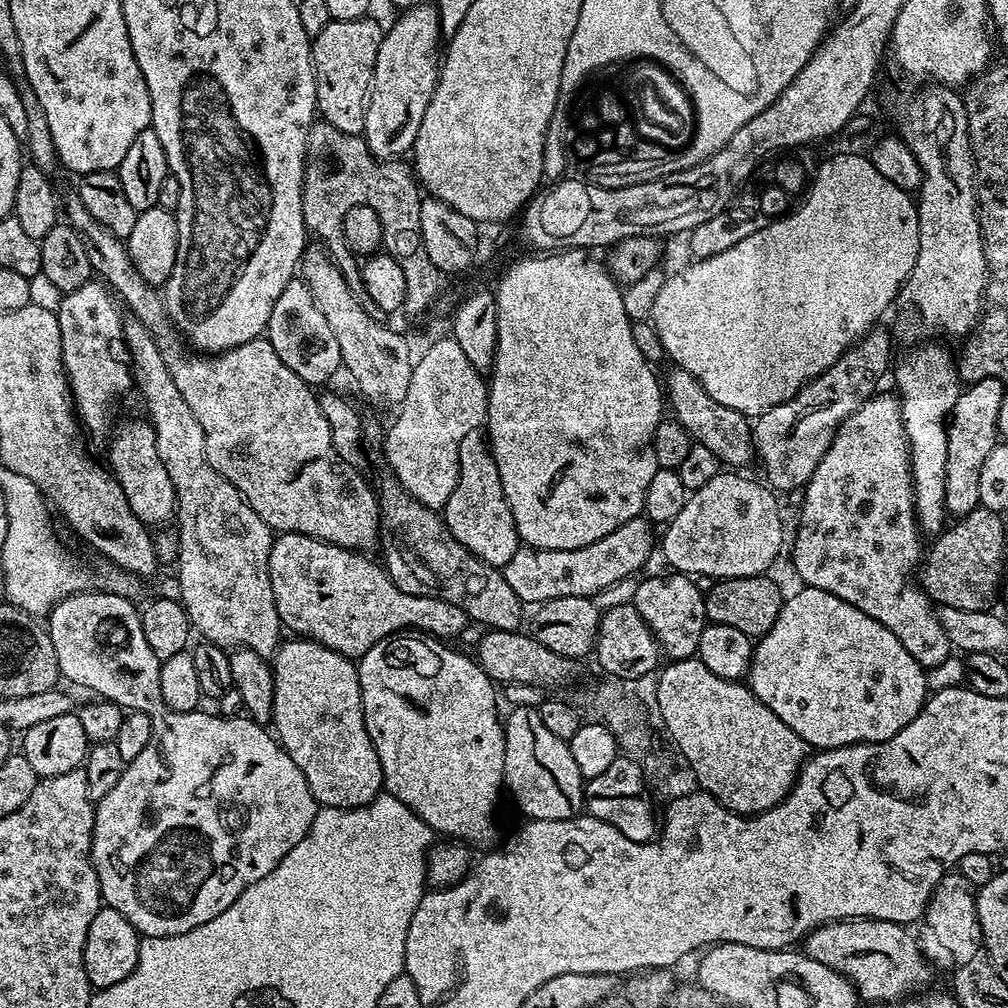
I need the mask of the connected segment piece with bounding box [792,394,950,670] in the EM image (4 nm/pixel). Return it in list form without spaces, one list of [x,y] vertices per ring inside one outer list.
[[[892,394],[891,396],[880,395],[872,395],[865,404],[858,406],[858,410],[854,410],[854,414],[850,414],[850,418],[846,418],[840,423],[840,428],[834,434],[826,454],[822,454],[822,462],[818,462],[818,466],[808,479],[808,483],[804,485],[802,489],[804,501],[800,504],[800,525],[796,528],[796,541],[792,544],[792,564],[796,567],[797,574],[804,579],[803,583],[807,587],[826,590],[830,594],[850,602],[870,618],[882,622],[882,626],[886,626],[886,630],[893,632],[898,638],[898,642],[902,642],[902,646],[906,646],[906,650],[910,650],[914,662],[918,662],[926,670],[933,670],[932,668],[947,662],[950,645],[947,640],[947,632],[943,629],[942,622],[939,621],[937,616],[937,609],[934,607],[933,600],[923,588],[918,586],[915,579],[912,581],[912,575],[914,577],[917,575],[922,564],[922,550],[920,554],[922,533],[919,522],[916,520],[915,494],[912,489],[911,454],[906,430],[903,429],[899,399]]]

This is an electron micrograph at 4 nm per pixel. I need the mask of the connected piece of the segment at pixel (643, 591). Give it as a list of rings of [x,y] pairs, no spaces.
[[[668,574],[672,576],[652,576],[649,580],[641,579],[637,586],[637,592],[634,599],[634,605],[638,614],[645,620],[646,626],[656,638],[661,653],[669,661],[687,660],[696,656],[698,650],[698,638],[702,638],[702,630],[706,623],[704,615],[705,593],[700,592],[700,588],[695,579],[687,574]]]

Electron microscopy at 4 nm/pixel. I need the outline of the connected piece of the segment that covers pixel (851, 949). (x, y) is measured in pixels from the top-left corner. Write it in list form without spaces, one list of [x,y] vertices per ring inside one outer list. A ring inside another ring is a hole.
[[[836,920],[815,928],[803,941],[803,951],[822,962],[829,973],[844,976],[856,985],[861,1001],[887,1005],[927,989],[934,968],[920,949],[917,937],[903,924],[885,920]]]

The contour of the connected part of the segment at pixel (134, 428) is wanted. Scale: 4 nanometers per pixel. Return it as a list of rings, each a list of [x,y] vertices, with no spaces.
[[[144,418],[126,421],[108,446],[107,467],[122,486],[130,510],[134,510],[136,517],[146,526],[171,521],[176,514],[174,484],[170,482],[170,474],[166,474],[166,466],[162,466],[162,458],[158,458],[156,435],[151,423]]]

